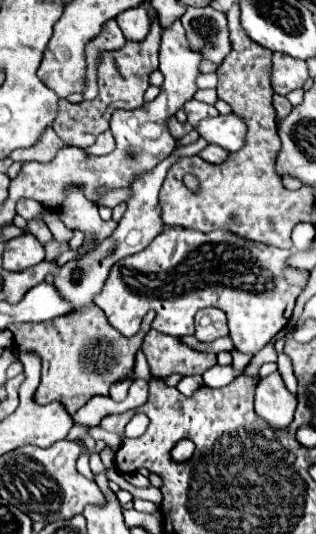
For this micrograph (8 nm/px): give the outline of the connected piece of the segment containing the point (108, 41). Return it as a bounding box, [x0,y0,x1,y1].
[84,21,126,99]

